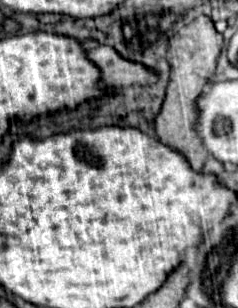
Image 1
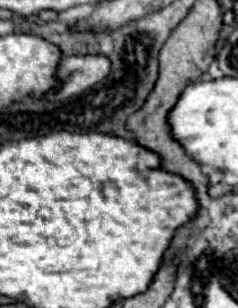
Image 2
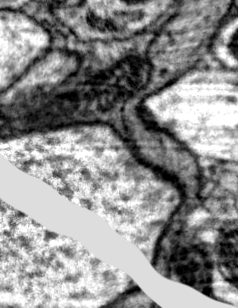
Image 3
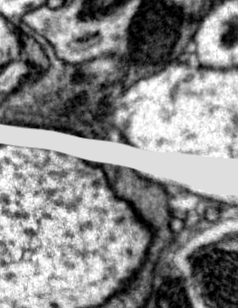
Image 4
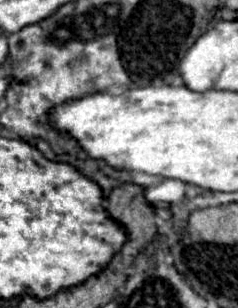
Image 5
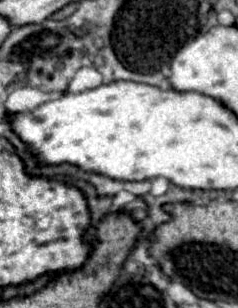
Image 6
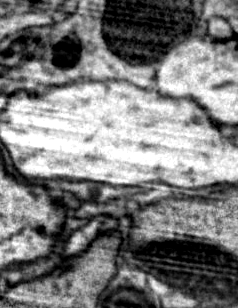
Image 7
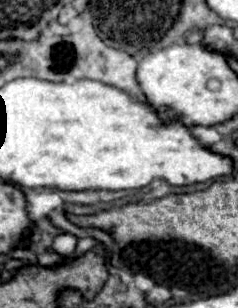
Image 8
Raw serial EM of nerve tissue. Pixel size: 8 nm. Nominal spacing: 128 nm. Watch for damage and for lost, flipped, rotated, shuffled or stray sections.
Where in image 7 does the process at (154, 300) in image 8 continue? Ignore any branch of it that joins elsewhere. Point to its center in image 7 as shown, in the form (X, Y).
(180, 302)

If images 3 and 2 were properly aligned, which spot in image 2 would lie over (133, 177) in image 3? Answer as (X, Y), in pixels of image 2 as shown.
(125, 190)

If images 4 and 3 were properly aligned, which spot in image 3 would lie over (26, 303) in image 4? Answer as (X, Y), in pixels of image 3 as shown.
(16, 301)

